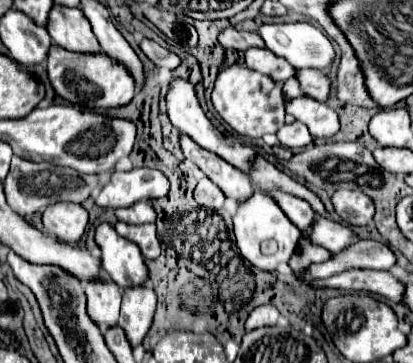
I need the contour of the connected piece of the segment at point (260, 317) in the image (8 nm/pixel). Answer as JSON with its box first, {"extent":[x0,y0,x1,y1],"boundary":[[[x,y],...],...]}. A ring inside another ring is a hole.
{"extent":[245,305,279,331],"boundary":[[[263,305],[257,307],[245,321],[245,329],[253,331],[257,327],[265,327],[265,325],[275,325],[279,319],[279,311],[273,305]]]}

